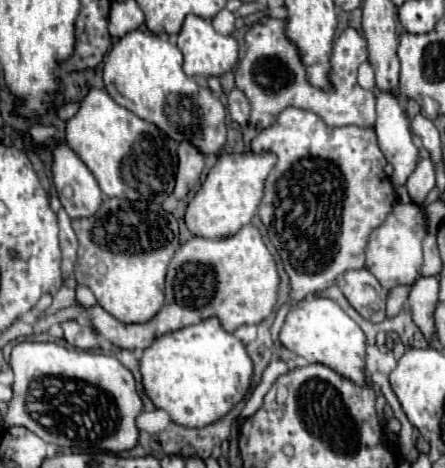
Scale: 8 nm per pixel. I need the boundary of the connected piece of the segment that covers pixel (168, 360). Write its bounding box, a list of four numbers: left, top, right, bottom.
[140,317,252,427]

